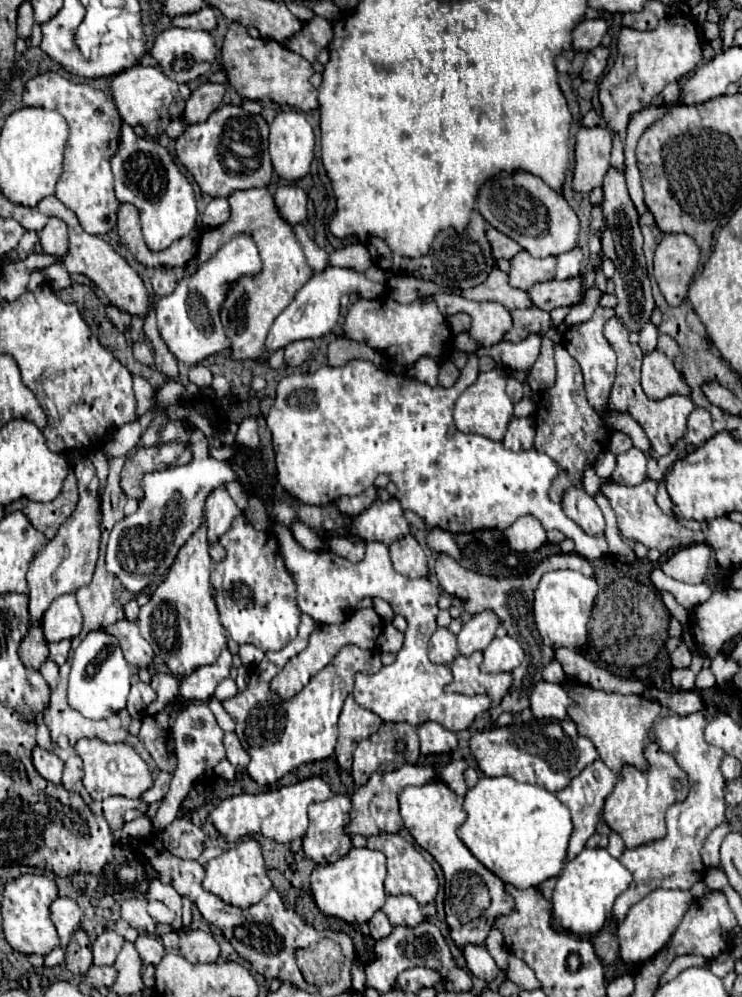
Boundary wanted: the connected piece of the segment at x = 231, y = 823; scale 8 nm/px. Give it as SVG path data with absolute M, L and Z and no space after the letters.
M311 777L311 779L305 779L301 783L281 787L277 791L267 791L267 793L257 793L257 795L243 793L237 797L229 797L229 799L221 801L211 811L209 821L217 827L217 831L229 843L237 843L241 837L255 835L255 833L261 833L277 843L289 843L289 841L305 835L307 825L309 825L309 819L307 819L309 803L325 801L331 795L333 793L331 793L329 785L321 777Z

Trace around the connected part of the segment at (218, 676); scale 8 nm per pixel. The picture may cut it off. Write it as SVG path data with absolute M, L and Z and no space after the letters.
M225 649L215 665L201 667L181 679L181 685L179 685L181 699L209 701L215 693L215 687L229 677L229 669L231 669L231 653Z

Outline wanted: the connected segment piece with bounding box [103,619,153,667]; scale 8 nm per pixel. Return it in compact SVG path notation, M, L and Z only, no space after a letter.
M121 619L113 625L103 627L109 635L117 637L119 647L127 659L129 665L133 667L149 667L153 663L153 649L151 645L139 635L137 623L129 619Z

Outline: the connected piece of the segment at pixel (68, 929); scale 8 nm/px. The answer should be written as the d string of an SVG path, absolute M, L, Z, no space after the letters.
M59 897L55 899L55 905L51 905L51 919L61 937L61 949L67 949L73 933L81 929L81 917L83 917L83 909L79 907L77 901L69 897Z

